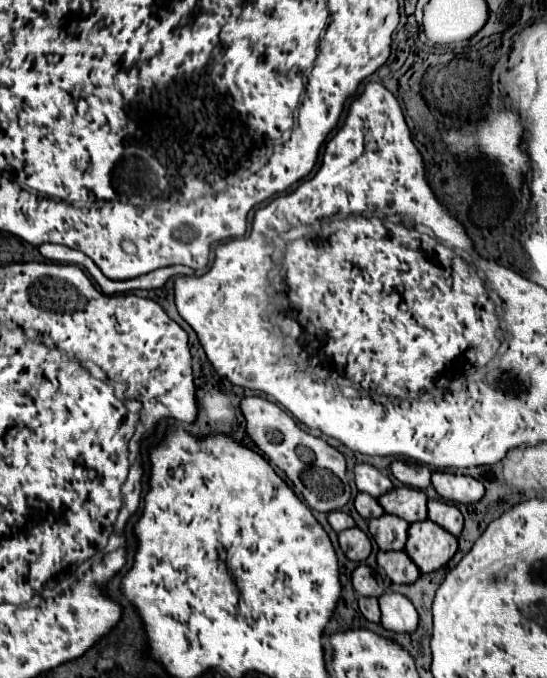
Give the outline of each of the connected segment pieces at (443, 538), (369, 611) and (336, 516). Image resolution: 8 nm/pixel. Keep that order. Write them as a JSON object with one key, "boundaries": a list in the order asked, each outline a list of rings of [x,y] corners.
{"boundaries":[[[[430,519],[410,525],[404,551],[418,565],[420,573],[442,569],[456,553],[458,539]]],[[[360,597],[358,599],[358,605],[360,605],[360,611],[362,615],[372,621],[372,623],[380,623],[380,605],[378,605],[378,599],[370,599],[370,597]]],[[[332,511],[332,513],[328,515],[328,523],[332,525],[332,529],[334,529],[336,533],[340,533],[340,531],[344,531],[344,529],[350,529],[350,527],[356,527],[354,519],[352,519],[348,513],[344,513],[344,511]]]]}

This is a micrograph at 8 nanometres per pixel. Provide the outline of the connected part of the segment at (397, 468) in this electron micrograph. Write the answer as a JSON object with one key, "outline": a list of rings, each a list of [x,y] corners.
{"outline":[[[394,461],[394,463],[390,465],[390,471],[392,471],[392,475],[394,475],[400,483],[404,483],[404,485],[408,485],[408,487],[422,489],[422,491],[424,491],[426,487],[430,487],[432,471],[430,471],[426,465],[418,463],[418,461]]]}

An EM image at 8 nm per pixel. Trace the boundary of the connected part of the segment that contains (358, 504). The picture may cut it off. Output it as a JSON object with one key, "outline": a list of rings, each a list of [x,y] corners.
{"outline":[[[358,493],[356,501],[354,501],[354,507],[356,507],[356,511],[358,511],[364,519],[372,519],[372,517],[382,517],[382,515],[384,515],[382,505],[380,505],[374,497],[370,497],[370,495],[366,495],[366,493]]]}

